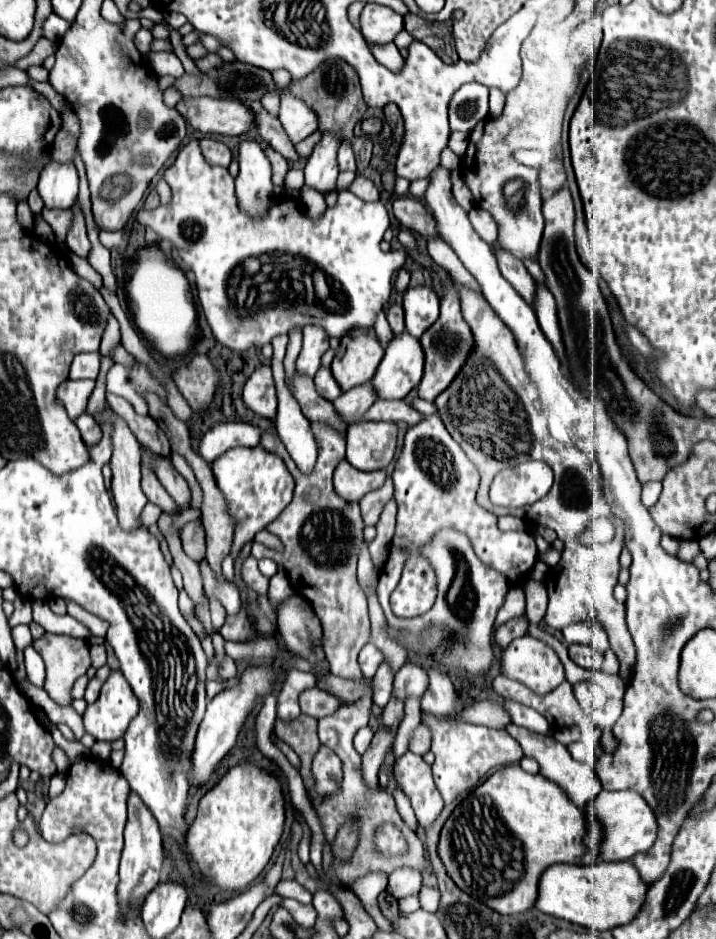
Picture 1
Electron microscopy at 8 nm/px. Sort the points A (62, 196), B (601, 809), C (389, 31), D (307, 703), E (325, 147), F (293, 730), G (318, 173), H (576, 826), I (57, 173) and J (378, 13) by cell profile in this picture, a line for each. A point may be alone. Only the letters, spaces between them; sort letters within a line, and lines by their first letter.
A I
B
C J
D
E G
F
H

